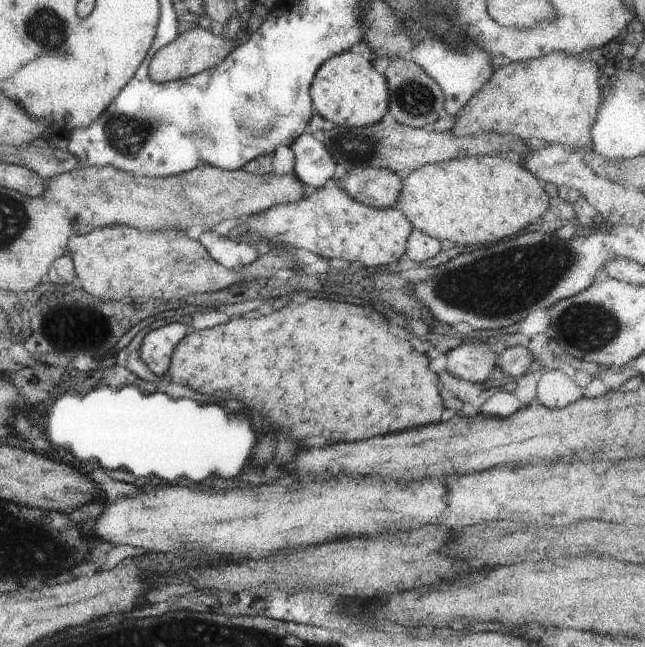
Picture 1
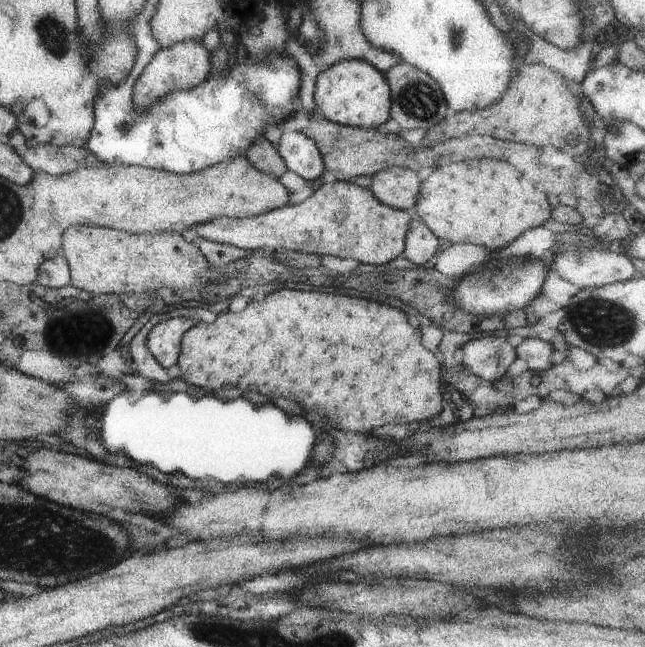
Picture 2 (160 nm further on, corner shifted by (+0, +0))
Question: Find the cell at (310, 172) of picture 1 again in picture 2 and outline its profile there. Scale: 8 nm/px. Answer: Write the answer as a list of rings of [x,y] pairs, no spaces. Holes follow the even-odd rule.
[[[302,132],[281,134],[276,152],[286,169],[307,182],[319,178],[326,170],[317,146]]]

